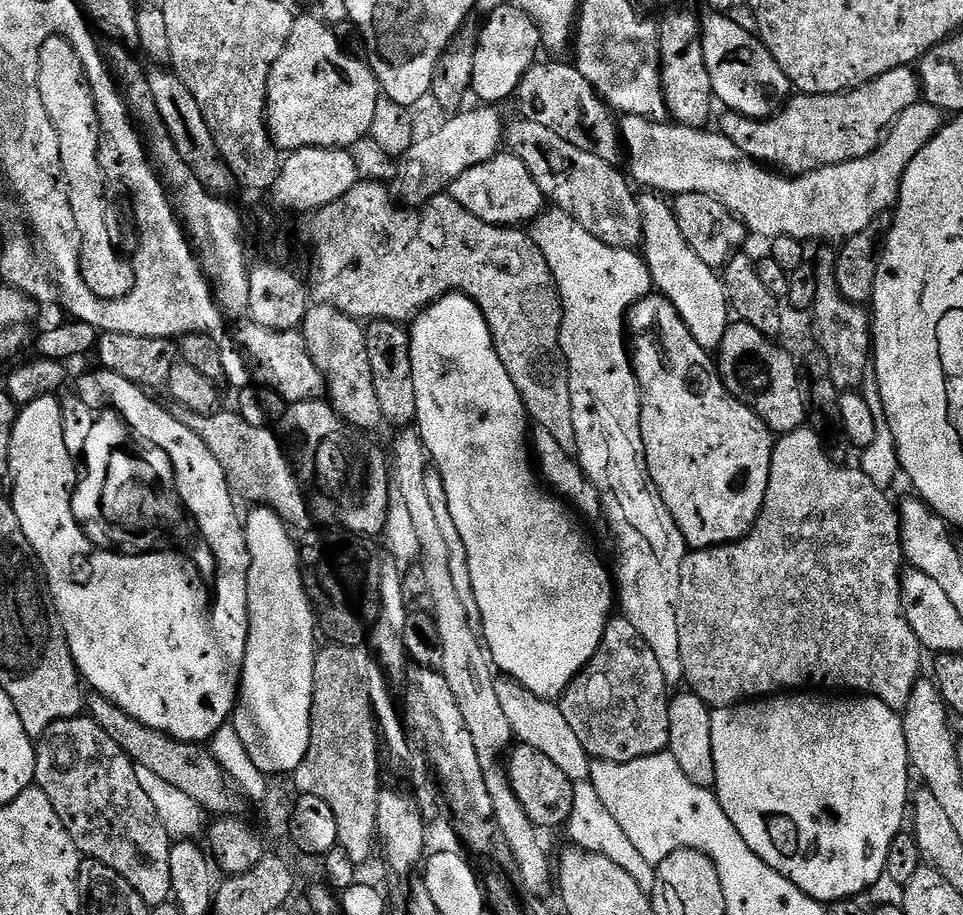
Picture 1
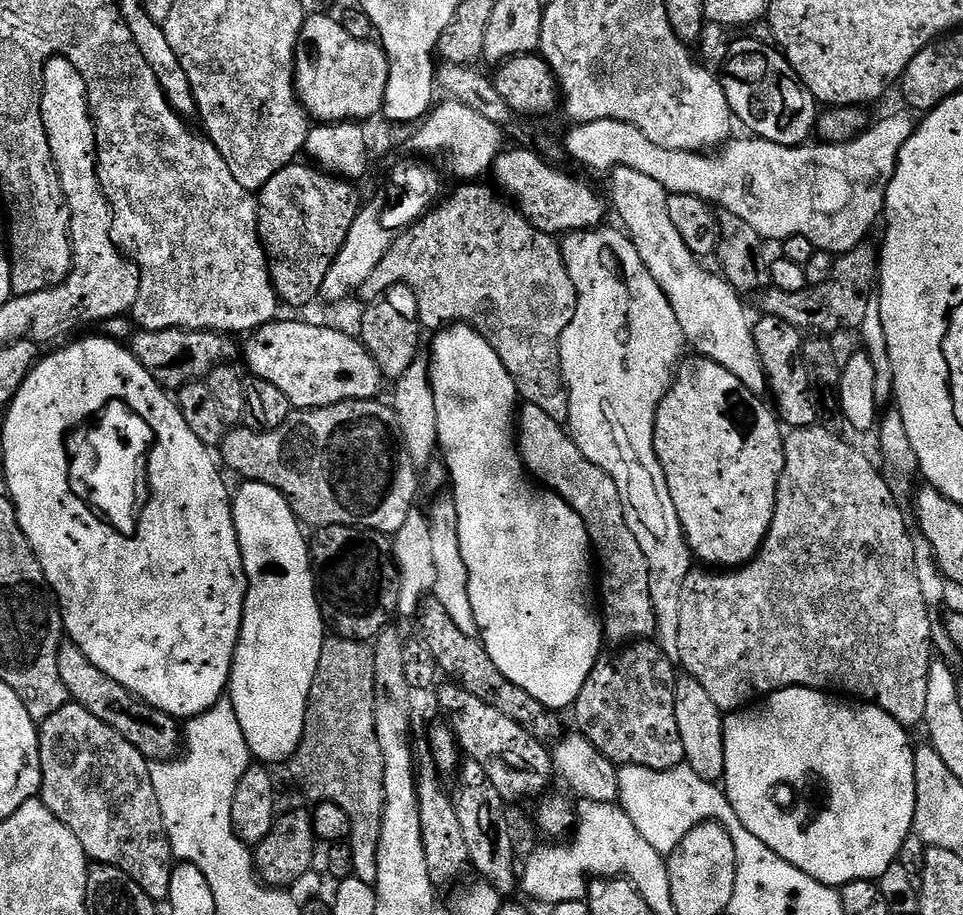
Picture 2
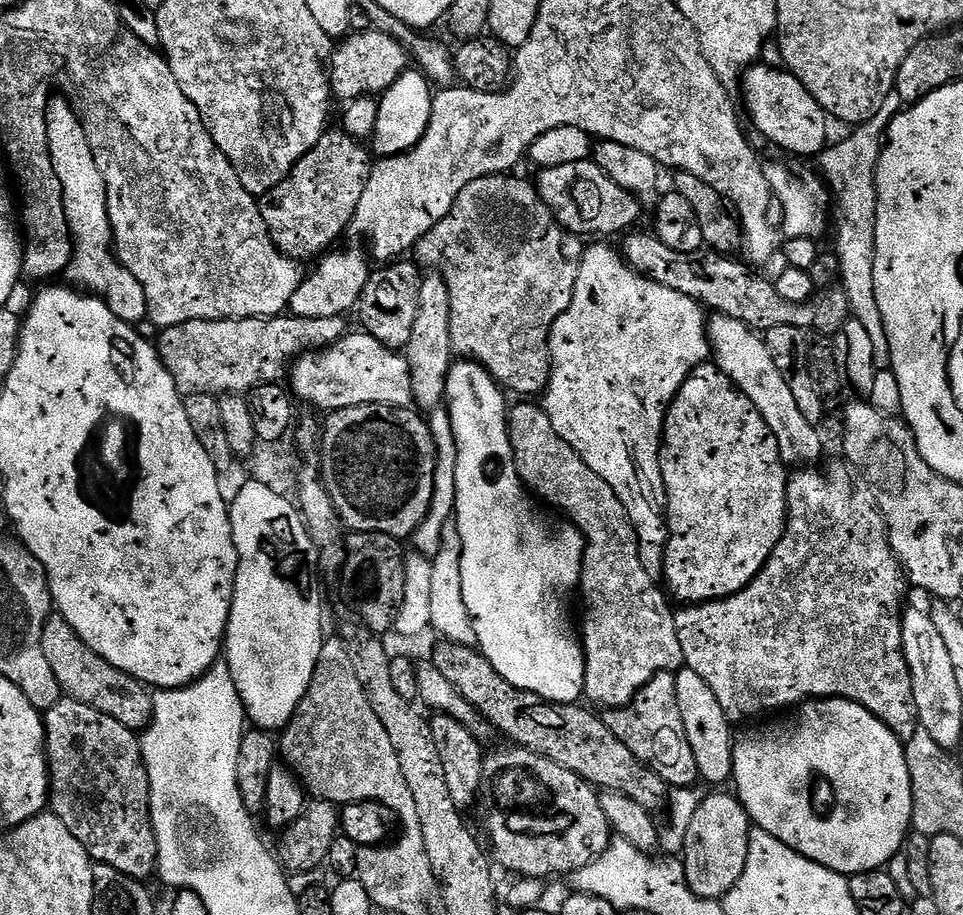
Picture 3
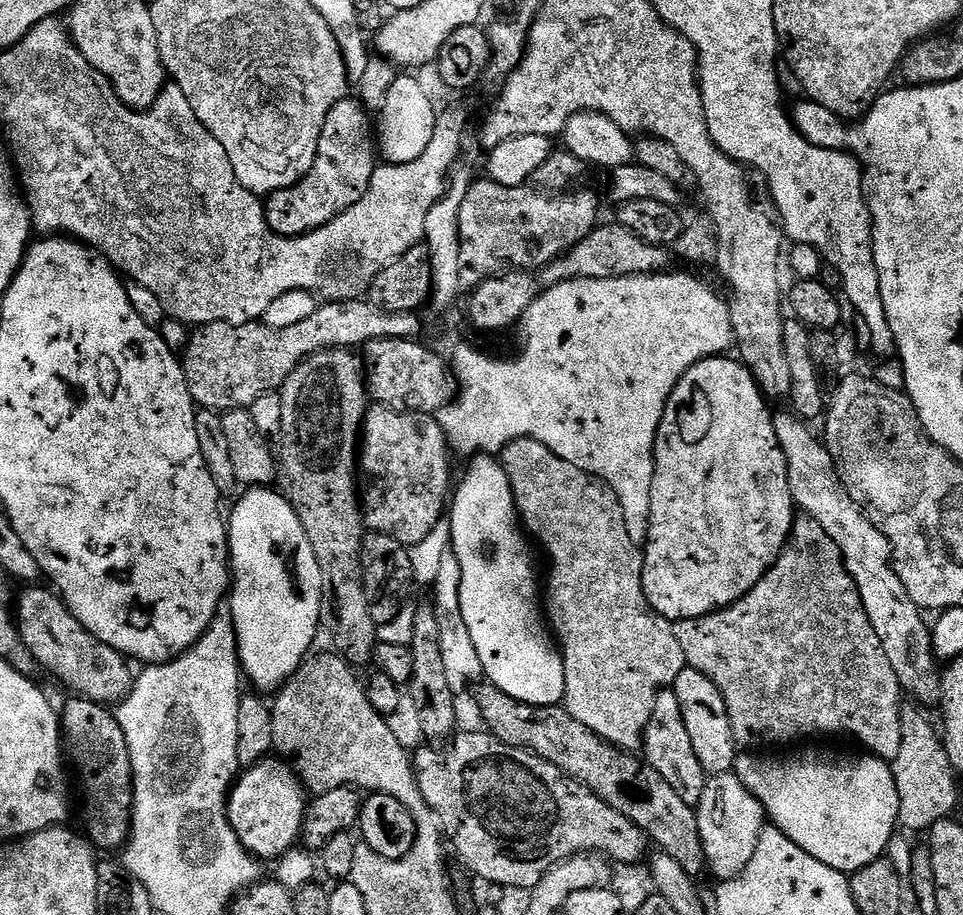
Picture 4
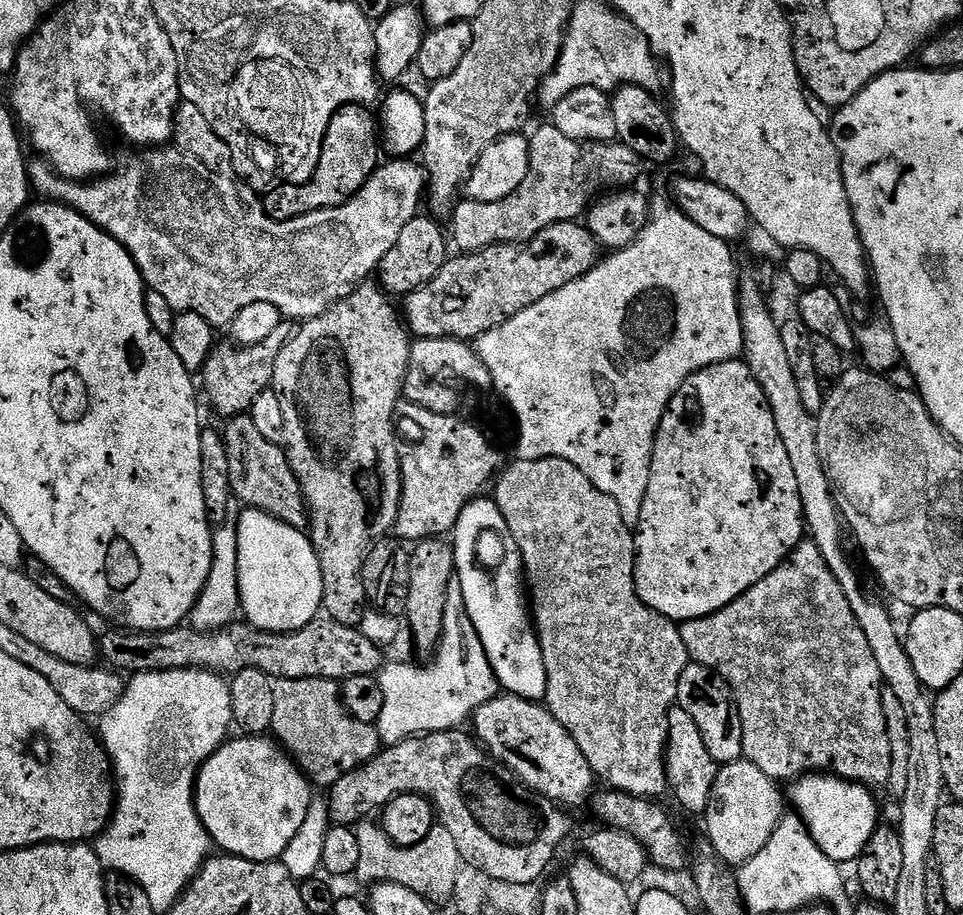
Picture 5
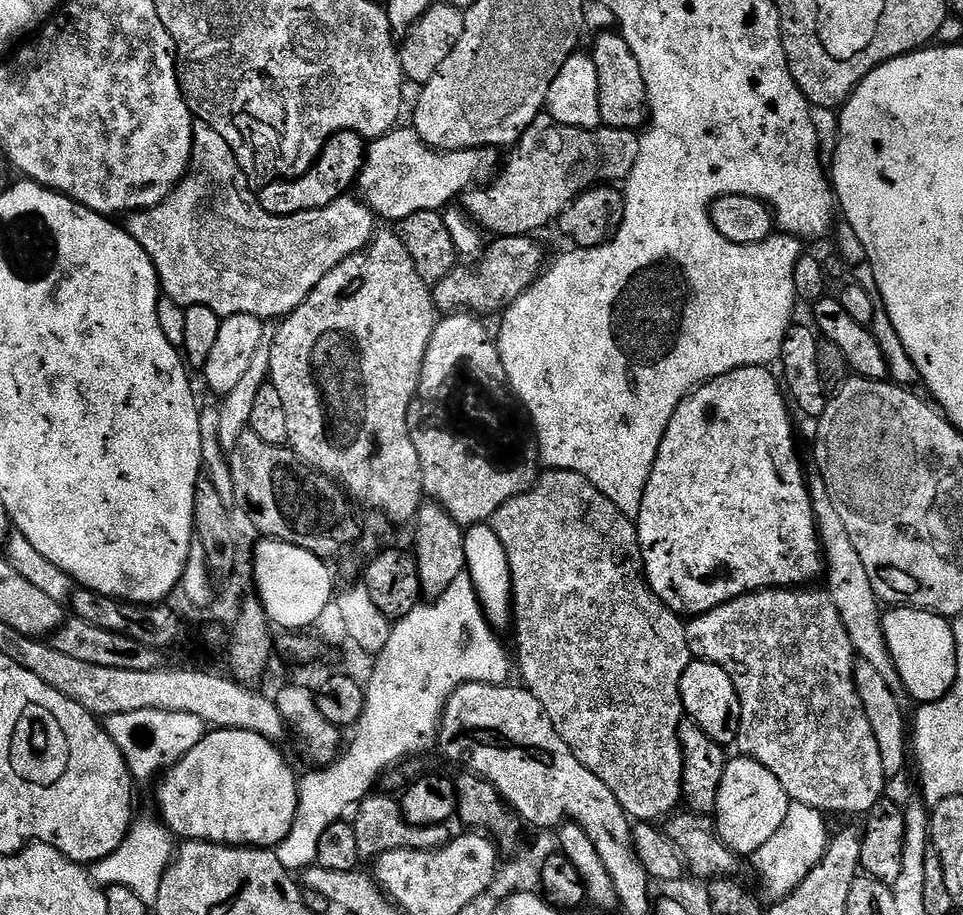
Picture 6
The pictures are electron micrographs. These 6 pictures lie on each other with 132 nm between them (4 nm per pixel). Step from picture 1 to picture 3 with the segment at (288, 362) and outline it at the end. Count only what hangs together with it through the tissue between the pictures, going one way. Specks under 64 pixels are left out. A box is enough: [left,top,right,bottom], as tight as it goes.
[290,330,413,410]

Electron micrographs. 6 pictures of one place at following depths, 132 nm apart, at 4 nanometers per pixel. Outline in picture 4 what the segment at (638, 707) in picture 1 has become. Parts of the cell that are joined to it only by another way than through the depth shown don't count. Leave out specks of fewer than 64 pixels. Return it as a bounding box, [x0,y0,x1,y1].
[642,690,706,805]

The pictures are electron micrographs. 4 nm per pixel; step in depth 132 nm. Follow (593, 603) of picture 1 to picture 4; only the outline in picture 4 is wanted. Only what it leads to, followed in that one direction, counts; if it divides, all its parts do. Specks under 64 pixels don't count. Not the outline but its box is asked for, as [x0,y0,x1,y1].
[450,454,566,706]

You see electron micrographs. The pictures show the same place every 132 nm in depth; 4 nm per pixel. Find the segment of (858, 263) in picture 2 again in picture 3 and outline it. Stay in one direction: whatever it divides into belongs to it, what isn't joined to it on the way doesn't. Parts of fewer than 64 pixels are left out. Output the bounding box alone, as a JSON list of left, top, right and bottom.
[622,231,850,334]

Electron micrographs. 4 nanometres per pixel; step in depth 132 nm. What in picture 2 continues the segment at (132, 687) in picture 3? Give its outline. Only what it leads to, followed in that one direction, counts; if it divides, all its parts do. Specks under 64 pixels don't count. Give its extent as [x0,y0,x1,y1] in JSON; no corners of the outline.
[58,643,182,762]

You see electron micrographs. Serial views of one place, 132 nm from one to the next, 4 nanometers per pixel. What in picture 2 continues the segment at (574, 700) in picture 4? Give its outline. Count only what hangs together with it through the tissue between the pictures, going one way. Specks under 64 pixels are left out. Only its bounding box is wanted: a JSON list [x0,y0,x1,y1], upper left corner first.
[518,404,656,645]

